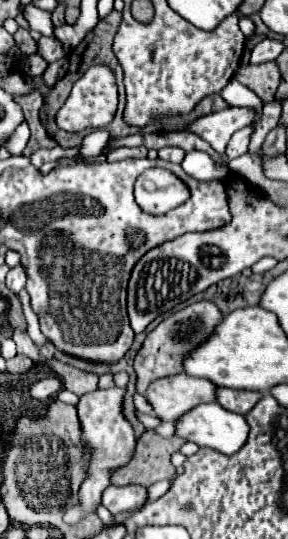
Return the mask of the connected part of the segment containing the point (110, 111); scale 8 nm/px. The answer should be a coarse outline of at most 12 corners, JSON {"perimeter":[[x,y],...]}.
{"perimeter":[[93,64],[55,114],[67,132],[105,128],[117,110],[115,74]]}

